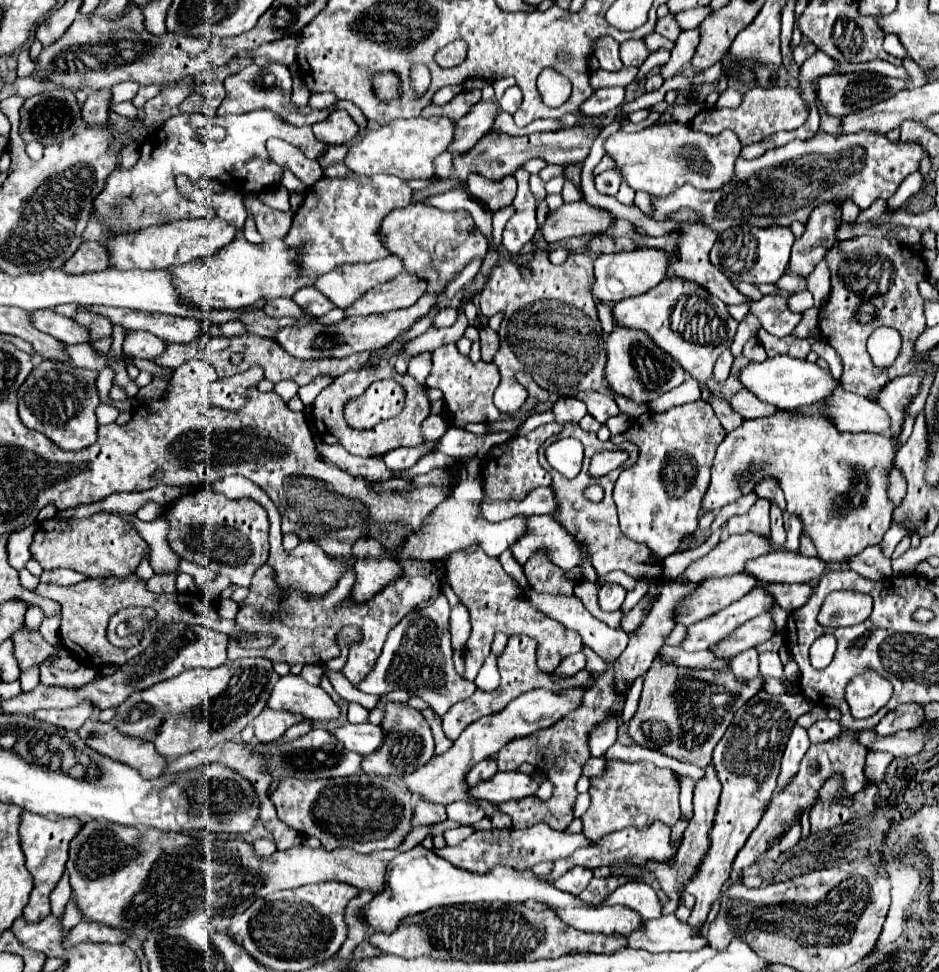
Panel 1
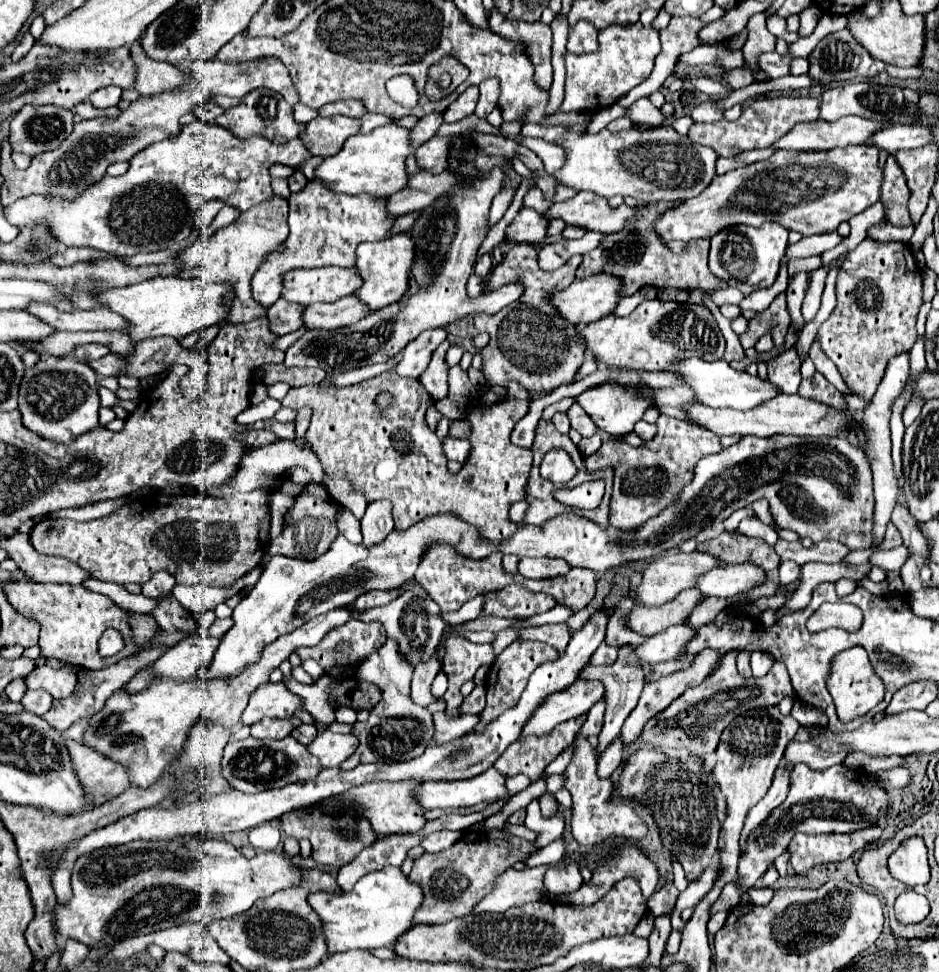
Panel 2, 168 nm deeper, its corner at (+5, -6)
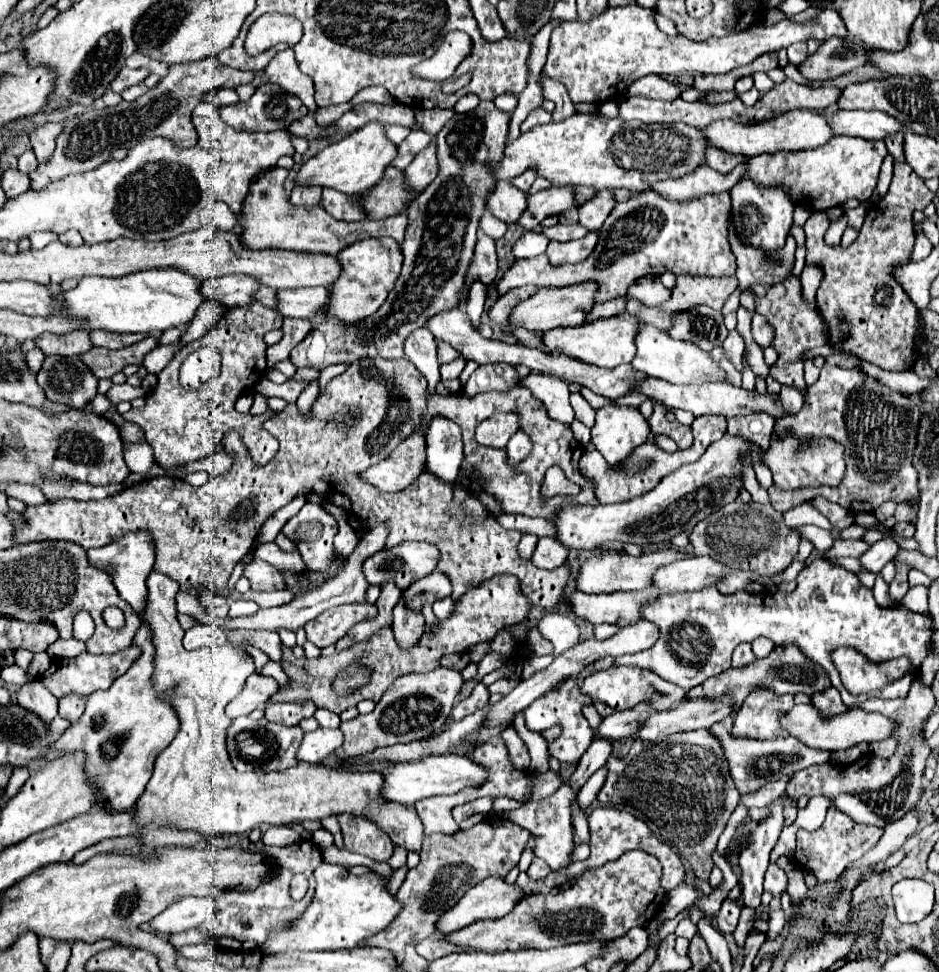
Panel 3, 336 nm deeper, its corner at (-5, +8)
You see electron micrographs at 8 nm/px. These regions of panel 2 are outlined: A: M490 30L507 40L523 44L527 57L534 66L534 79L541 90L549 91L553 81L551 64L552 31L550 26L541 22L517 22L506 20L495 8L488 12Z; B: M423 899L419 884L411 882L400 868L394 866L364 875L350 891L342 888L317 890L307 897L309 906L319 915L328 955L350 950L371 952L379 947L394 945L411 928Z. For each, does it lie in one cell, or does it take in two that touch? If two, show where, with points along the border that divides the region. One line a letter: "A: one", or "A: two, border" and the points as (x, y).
A: one
B: one

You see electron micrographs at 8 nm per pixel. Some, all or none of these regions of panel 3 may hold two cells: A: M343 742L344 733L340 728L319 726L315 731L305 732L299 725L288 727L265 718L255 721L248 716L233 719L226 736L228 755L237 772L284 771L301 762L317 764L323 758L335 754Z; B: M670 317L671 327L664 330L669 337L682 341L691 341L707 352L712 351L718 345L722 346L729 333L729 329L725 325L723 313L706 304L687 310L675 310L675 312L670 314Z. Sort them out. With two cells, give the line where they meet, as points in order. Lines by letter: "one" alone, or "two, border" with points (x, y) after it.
A: two, border (305, 732), (296, 754), (301, 761)
B: one

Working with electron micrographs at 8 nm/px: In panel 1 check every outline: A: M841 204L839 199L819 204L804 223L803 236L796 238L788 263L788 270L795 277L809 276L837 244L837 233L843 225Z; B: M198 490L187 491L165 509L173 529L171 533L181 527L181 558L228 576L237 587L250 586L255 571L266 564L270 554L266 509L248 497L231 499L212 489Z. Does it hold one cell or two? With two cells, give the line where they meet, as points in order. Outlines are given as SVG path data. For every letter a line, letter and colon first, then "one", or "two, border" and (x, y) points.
A: one
B: one

